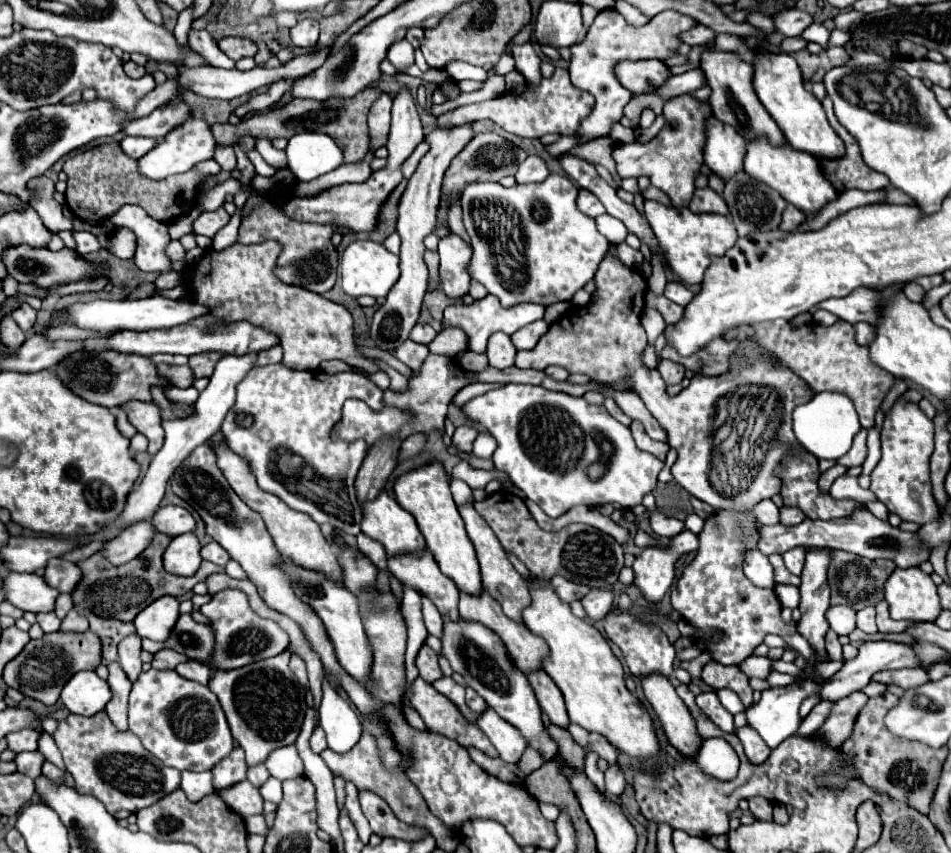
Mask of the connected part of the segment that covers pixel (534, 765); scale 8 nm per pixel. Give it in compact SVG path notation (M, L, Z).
M527 746L517 765L519 769L527 776L540 768L543 765L543 760L537 751L530 746Z

